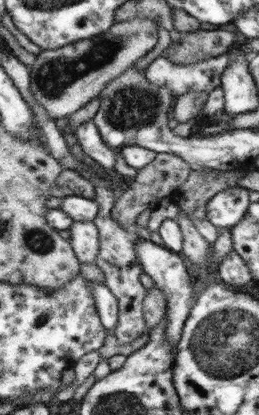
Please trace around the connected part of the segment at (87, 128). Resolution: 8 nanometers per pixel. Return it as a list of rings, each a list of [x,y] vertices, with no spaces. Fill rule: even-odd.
[[[92,120],[76,126],[74,134],[85,154],[95,159],[104,168],[113,168],[117,152],[103,142]]]

